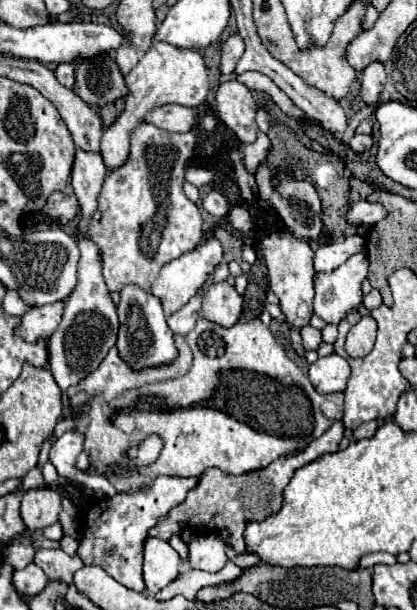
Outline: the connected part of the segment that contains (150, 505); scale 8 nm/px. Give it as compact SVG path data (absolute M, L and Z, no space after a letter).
M156 477L154 485L148 491L126 495L118 493L112 499L96 503L82 521L82 541L78 547L78 557L86 565L98 565L106 569L110 577L132 591L144 591L144 577L142 577L142 545L150 527L158 521L166 519L170 509L180 505L188 491L198 485L198 477Z

